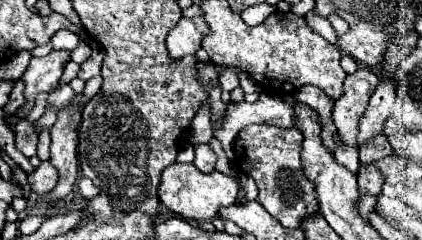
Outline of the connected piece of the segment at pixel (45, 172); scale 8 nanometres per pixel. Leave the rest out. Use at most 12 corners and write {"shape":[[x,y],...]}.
{"shape":[[45,161],[29,175],[29,187],[39,195],[57,185],[57,169]]}

